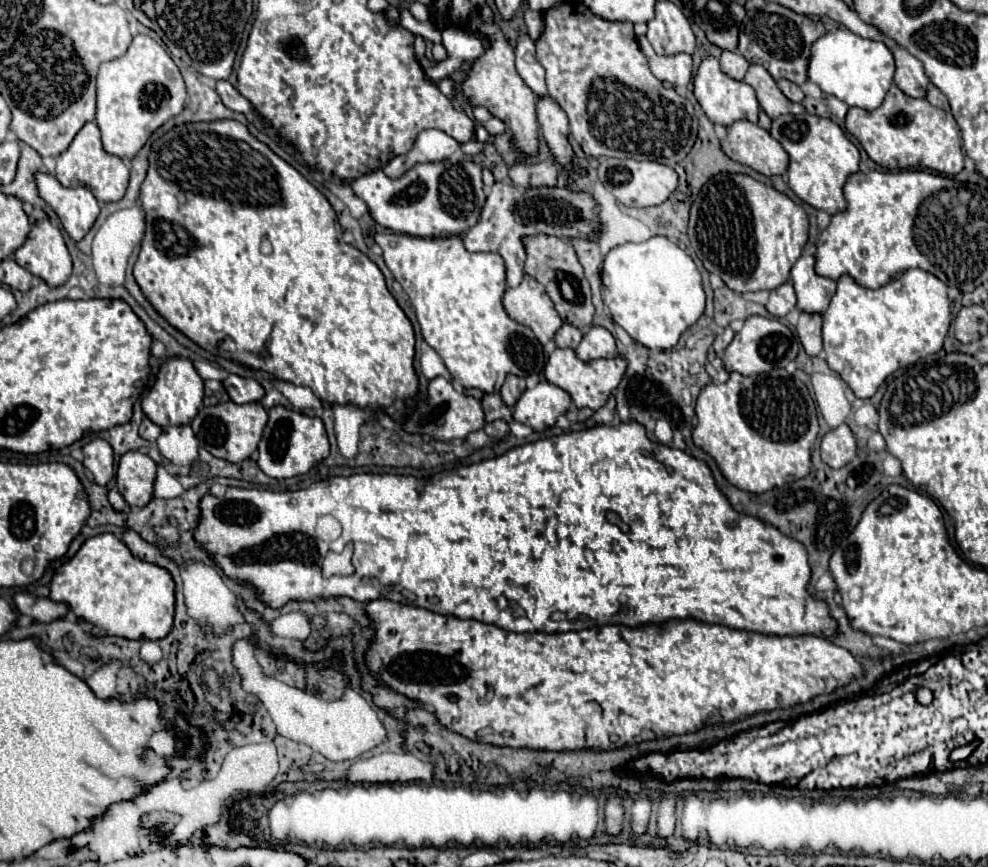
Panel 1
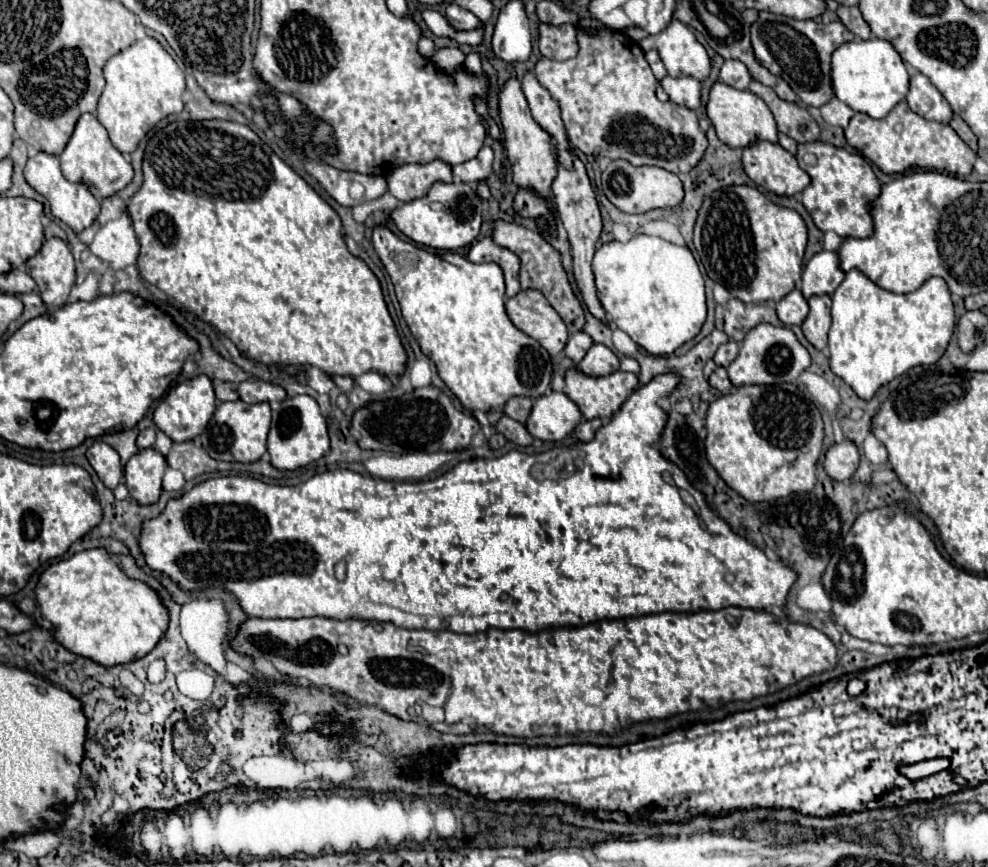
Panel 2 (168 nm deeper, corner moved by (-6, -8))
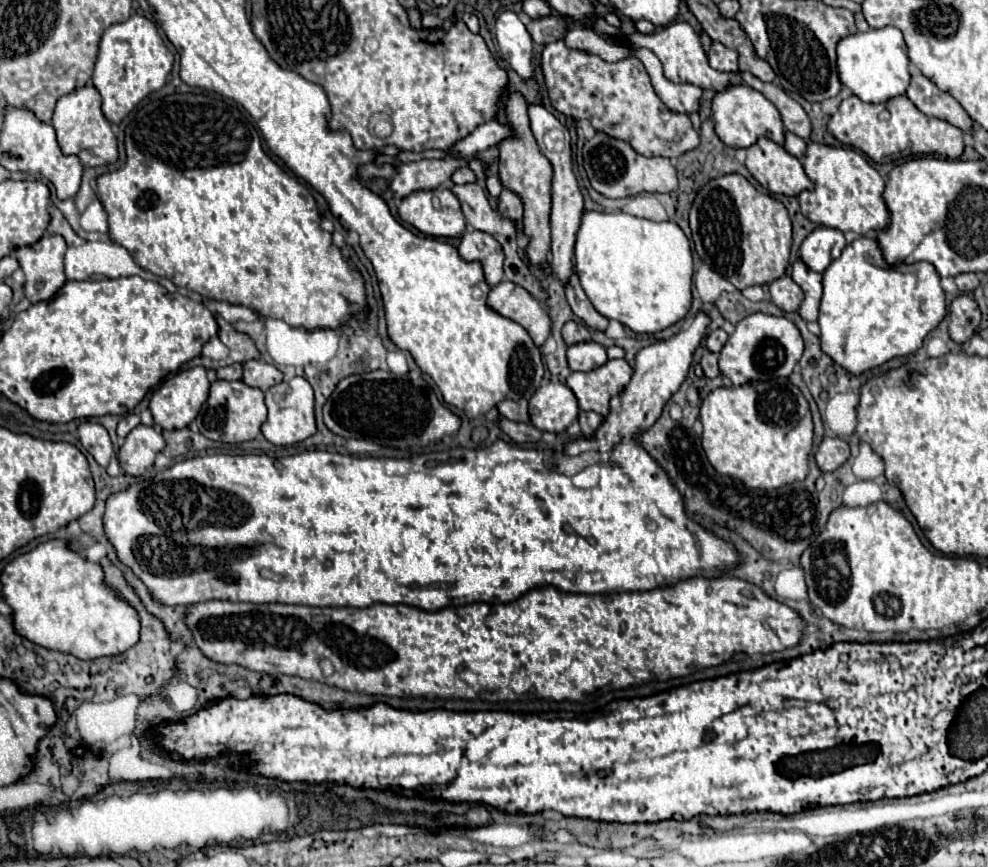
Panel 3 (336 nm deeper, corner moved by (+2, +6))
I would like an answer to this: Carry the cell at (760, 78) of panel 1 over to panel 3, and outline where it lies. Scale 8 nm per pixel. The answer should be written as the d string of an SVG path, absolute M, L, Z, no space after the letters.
M748 72L742 74L742 82L744 82L746 86L762 92L762 94L778 108L778 112L780 112L780 116L782 116L782 122L784 122L784 126L786 126L788 132L792 132L792 134L796 134L796 136L800 136L800 138L804 138L804 140L810 138L810 130L812 130L812 128L810 128L810 118L808 118L808 114L806 114L804 108L802 108L796 100L792 100L782 88L778 88L778 86L774 86L774 84L760 82L756 76L752 76L752 74L748 74Z

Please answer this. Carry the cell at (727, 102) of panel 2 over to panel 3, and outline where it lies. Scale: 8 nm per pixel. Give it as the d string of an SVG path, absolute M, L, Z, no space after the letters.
M738 84L718 92L712 102L712 118L716 122L716 134L726 146L748 148L756 144L758 138L770 138L780 146L784 144L784 124L780 112L770 100L766 100L758 90L752 90L750 86Z

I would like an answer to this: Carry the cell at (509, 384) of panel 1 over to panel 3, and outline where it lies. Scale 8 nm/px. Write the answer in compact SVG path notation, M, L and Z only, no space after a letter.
M522 398L520 402L500 402L498 406L500 416L512 420L512 422L530 422L530 414L528 414L528 402Z

